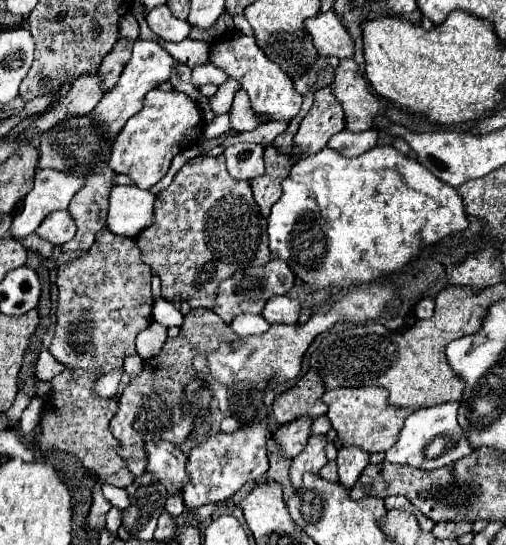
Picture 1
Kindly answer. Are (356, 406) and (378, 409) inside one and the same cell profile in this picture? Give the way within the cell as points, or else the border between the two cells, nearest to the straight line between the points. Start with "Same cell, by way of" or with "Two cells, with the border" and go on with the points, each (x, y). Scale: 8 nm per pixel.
Same cell, by way of (367, 409)

